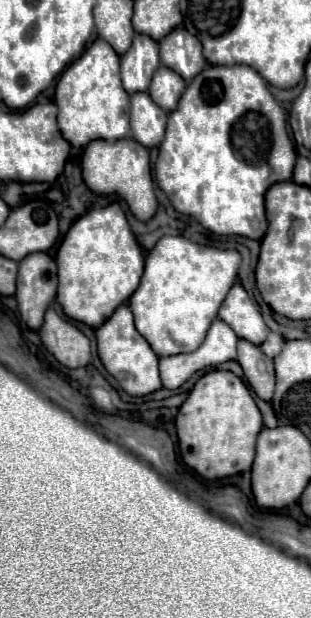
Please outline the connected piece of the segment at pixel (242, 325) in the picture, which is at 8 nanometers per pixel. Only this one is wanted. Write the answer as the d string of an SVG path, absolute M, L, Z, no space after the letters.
M234 284L226 296L226 300L220 306L218 317L222 318L238 338L244 338L256 346L260 346L266 340L268 326L262 320L260 310L250 300L248 292Z

